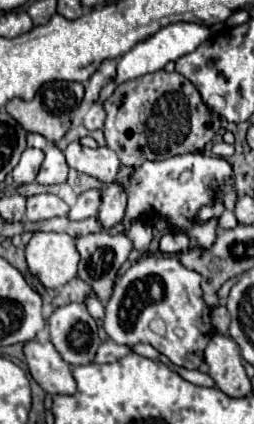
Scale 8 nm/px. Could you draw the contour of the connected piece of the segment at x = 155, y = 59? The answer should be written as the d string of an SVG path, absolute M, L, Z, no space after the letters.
M179 22L179 24L173 24L173 26L165 26L165 30L159 30L155 36L151 36L149 40L137 44L133 50L129 50L127 54L121 56L119 60L119 66L117 66L117 76L107 82L97 98L97 102L105 102L119 84L127 82L127 80L133 80L133 78L139 78L143 74L149 74L149 72L157 72L157 70L163 70L167 62L175 62L177 58L181 58L183 54L189 54L193 52L201 42L205 42L205 38L211 36L211 30L207 26L201 26L201 24L191 24L191 22Z

